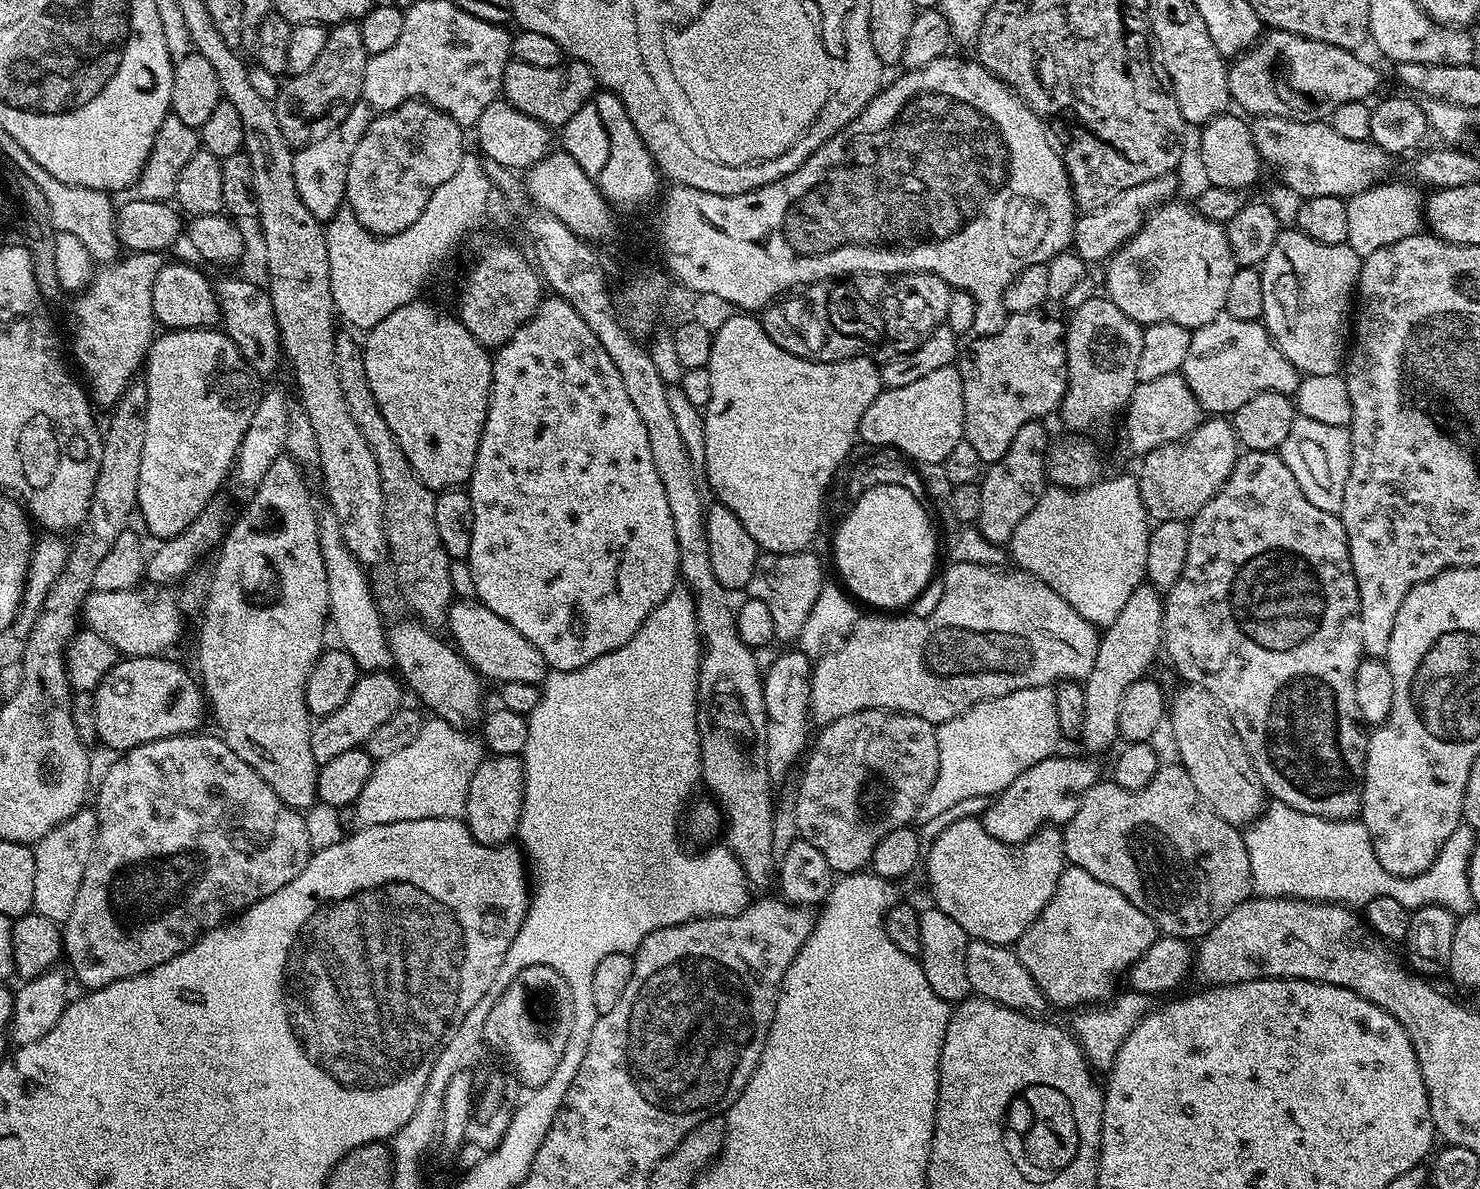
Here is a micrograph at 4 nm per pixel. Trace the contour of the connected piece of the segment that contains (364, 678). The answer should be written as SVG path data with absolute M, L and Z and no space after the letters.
M388 670L357 675L354 690L350 690L350 698L346 698L346 702L342 702L338 710L319 717L313 723L310 750L314 752L317 765L330 762L330 758L338 758L338 754L346 754L346 750L367 745L370 734L402 706L400 688L402 692L401 681Z

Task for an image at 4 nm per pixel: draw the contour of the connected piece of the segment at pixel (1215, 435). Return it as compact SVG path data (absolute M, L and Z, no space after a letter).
M1208 418L1189 436L1173 444L1163 444L1143 453L1138 471L1140 497L1152 522L1162 520L1191 521L1216 497L1216 491L1230 478L1236 465L1238 441L1231 423L1224 418Z

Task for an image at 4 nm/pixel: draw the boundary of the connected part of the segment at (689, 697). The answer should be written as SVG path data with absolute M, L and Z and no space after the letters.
M677 586L646 618L646 622L642 622L642 626L638 626L638 630L630 642L626 642L621 648L616 648L610 654L602 654L602 658L594 658L594 662L590 662L578 670L549 671L547 673L538 706L534 706L534 710L528 715L528 737L522 753L524 801L518 829L518 844L526 857L526 864L530 869L530 880L534 885L534 891L528 901L528 913L510 950L506 950L498 974L490 982L490 990L486 990L486 994L480 996L474 1010L470 1010L470 1014L466 1014L466 1018L460 1023L456 1033L452 1035L451 1041L442 1049L440 1057L434 1062L433 1072L424 1087L425 1093L435 1094L440 1089L442 1079L440 1072L449 1070L453 1065L452 1059L465 1051L465 1045L469 1046L476 1041L481 1027L486 1026L488 1008L500 994L500 988L504 988L504 985L507 984L508 976L512 976L512 972L516 972L516 964L536 964L536 960L544 960L544 964L556 964L556 968L560 968L560 972L564 972L564 976L568 976L568 980L572 980L572 992L575 993L576 1029L572 1034L571 1043L568 1043L566 1059L561 1060L558 1072L578 1074L578 1066L572 1064L570 1057L586 1054L586 1046L590 1042L590 1030L596 1025L598 1015L592 997L594 966L598 966L598 962L602 962L602 958L606 958L606 954L635 953L642 941L656 928L678 926L702 917L730 917L740 913L751 903L752 892L745 871L742 870L736 855L727 846L716 842L705 847L708 848L705 852L687 852L683 842L680 841L679 834L676 833L676 823L679 820L681 823L682 820L680 807L684 804L684 796L690 795L692 787L695 784L699 785L702 780L700 775L700 735L696 725L696 691L698 690L701 651L700 631L696 625L696 601L687 587Z

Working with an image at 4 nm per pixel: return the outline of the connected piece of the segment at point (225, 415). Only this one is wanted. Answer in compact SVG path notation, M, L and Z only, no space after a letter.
M215 327L173 328L161 331L153 339L152 347L148 349L146 371L143 373L142 380L147 385L148 397L146 398L144 441L142 442L142 466L138 470L136 507L138 509L138 516L144 519L144 524L148 527L149 534L156 536L155 539L157 541L169 540L178 534L182 534L182 530L186 530L186 526L190 526L190 522L194 522L194 518L198 518L198 514L202 514L202 510L206 505L219 493L216 491L223 486L224 475L227 472L229 475L233 471L236 451L240 449L240 443L246 434L246 426L250 426L250 418L254 418L254 410L258 410L258 402L262 395L262 387L260 388L262 380L261 377L256 375L252 367L244 361L238 346L234 346L234 342L224 331L217 330Z

